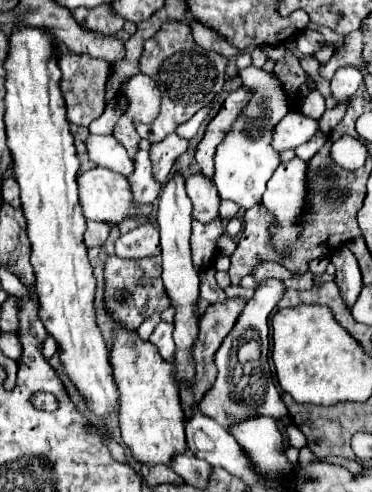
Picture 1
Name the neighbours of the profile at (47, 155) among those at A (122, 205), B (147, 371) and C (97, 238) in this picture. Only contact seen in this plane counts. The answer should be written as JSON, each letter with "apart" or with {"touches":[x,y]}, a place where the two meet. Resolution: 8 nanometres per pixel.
{"A":{"touches":[77,197]},"B":{"touches":[115,380]},"C":{"touches":[83,235]}}

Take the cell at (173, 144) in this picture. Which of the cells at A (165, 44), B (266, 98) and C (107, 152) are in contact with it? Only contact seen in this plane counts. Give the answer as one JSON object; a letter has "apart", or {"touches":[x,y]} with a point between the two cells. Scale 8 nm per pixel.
{"A":{"touches":[163,139]},"B":"apart","C":"apart"}

